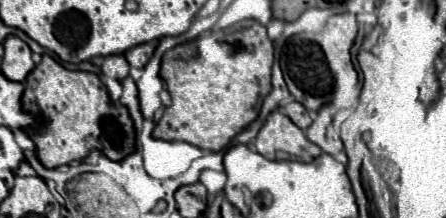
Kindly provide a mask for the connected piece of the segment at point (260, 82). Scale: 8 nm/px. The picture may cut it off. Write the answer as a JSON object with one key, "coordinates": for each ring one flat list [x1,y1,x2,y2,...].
{"coordinates":[[257,20,237,22,169,50,163,56,161,76,171,94,171,106,163,110,153,136,183,140,213,152,225,150,257,118,263,98,271,92,271,66,273,42]]}

